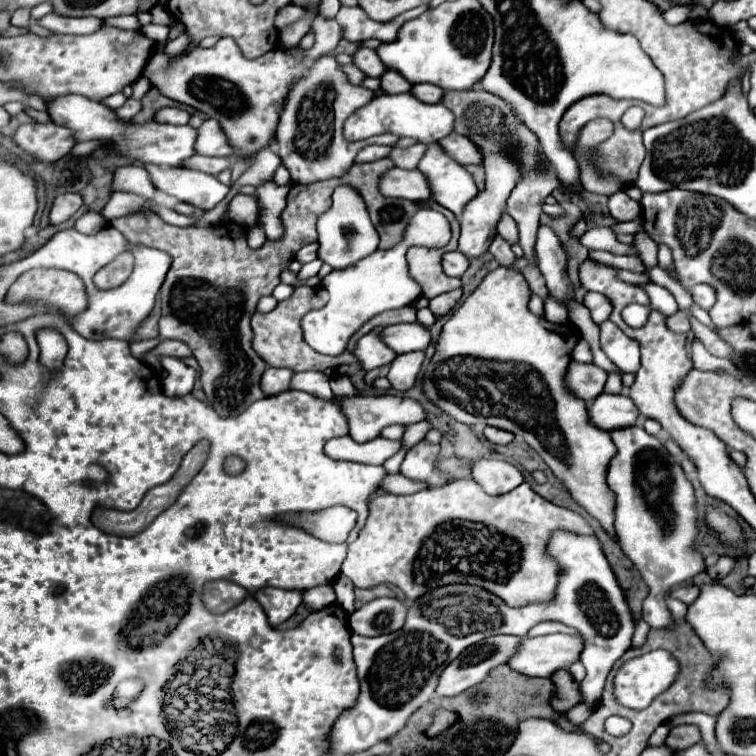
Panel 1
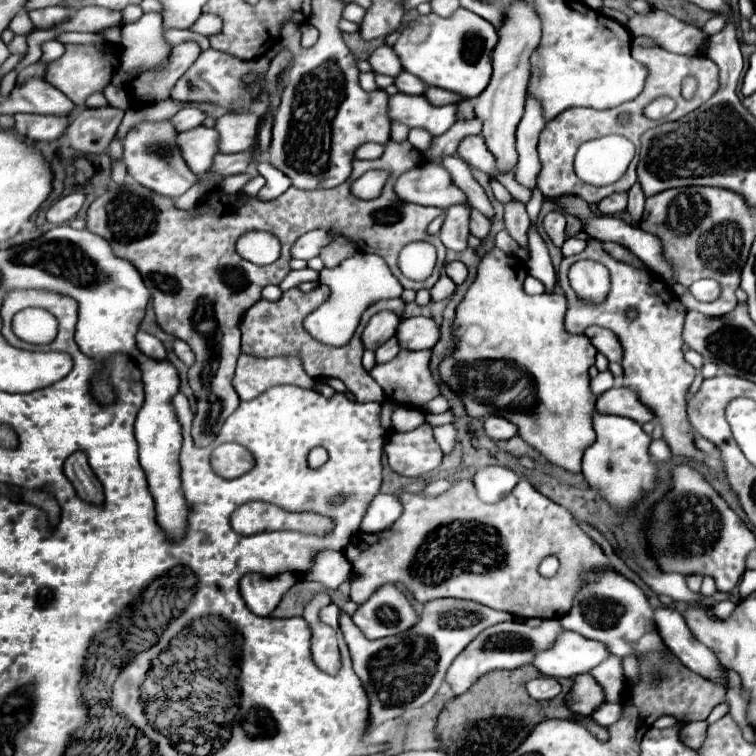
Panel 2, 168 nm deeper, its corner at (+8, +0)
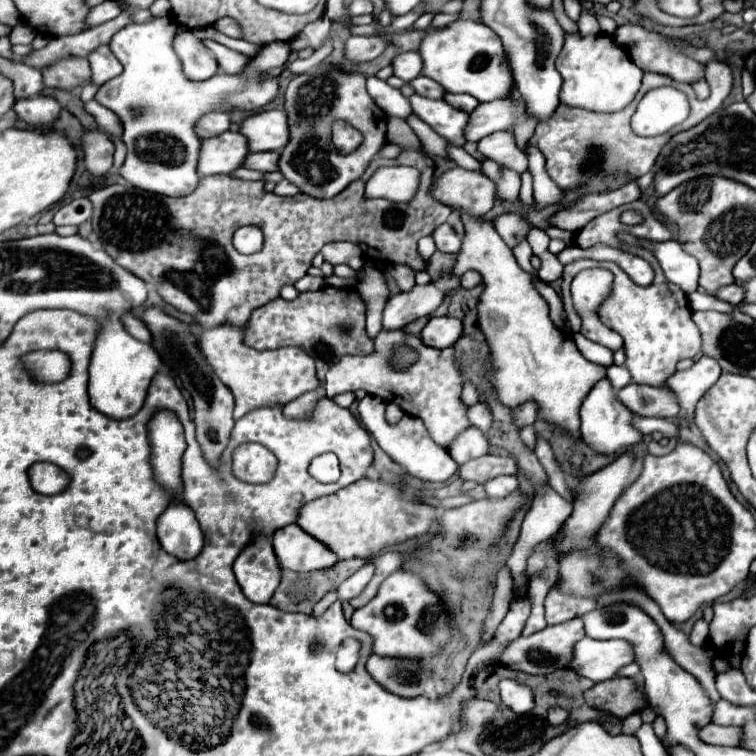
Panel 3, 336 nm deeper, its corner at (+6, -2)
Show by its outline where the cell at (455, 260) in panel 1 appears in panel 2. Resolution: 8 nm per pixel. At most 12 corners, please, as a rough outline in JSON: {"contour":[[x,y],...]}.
{"contour":[[448,262],[444,272],[462,284],[468,270],[462,262]]}

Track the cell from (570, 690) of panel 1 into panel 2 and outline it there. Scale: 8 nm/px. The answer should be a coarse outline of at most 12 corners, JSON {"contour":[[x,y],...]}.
{"contour":[[590,674],[574,676],[566,706],[588,716],[604,702]]}

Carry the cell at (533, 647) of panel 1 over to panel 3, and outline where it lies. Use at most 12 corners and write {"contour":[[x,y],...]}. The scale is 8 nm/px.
{"contour":[[584,638],[572,670],[594,682],[634,662],[628,640]]}

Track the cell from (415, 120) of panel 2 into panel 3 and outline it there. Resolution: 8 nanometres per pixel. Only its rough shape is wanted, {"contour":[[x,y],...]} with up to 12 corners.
{"contour":[[410,96],[412,112],[440,136],[464,146],[468,114],[444,100]]}

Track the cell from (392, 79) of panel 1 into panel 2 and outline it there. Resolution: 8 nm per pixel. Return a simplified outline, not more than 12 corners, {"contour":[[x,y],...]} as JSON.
{"contour":[[400,72],[394,86],[404,94],[422,94],[426,84],[420,78]]}

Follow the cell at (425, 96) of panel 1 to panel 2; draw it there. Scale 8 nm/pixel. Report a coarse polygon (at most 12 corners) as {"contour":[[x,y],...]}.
{"contour":[[426,88],[426,100],[434,106],[454,104],[458,94],[444,88]]}

